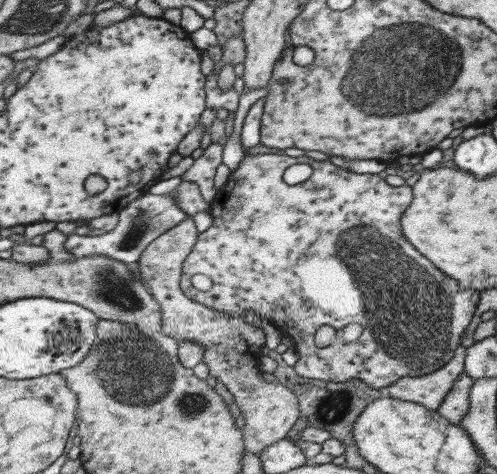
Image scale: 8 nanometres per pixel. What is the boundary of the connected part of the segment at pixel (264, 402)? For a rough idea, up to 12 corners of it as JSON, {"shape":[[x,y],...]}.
{"shape":[[192,218],[141,255],[167,336],[199,342],[257,457],[287,438],[298,398],[265,381],[267,334],[183,291]]}

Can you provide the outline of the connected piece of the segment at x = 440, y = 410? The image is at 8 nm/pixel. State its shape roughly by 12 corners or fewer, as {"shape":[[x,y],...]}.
{"shape":[[465,370],[436,412],[460,427],[468,412],[472,380]]}

